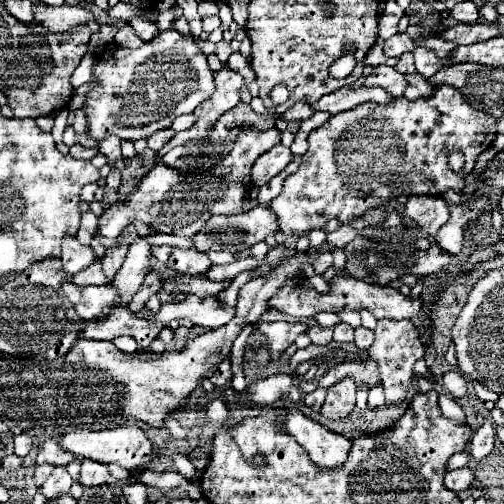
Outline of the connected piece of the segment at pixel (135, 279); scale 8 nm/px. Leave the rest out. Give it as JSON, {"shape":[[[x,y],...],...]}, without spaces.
{"shape":[[[137,236],[137,240],[129,246],[127,258],[123,262],[123,266],[119,268],[117,276],[113,278],[113,286],[115,290],[119,290],[121,294],[121,304],[129,304],[131,296],[139,290],[139,286],[143,284],[143,278],[151,266],[151,244],[147,240],[149,236]]]}

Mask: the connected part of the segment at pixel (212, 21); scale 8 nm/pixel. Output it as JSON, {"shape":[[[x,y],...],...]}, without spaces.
{"shape":[[[206,16],[202,19],[202,32],[199,36],[201,40],[207,40],[210,33],[221,26],[218,16]]]}

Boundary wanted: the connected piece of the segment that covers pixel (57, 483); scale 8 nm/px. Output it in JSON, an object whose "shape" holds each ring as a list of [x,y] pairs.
{"shape":[[[55,466],[55,470],[53,470],[51,476],[45,480],[45,484],[41,486],[41,490],[43,490],[43,494],[45,494],[47,500],[49,500],[49,498],[55,498],[55,496],[67,492],[67,490],[71,488],[71,484],[73,484],[73,478],[69,476],[67,468],[65,468],[65,466]]]}

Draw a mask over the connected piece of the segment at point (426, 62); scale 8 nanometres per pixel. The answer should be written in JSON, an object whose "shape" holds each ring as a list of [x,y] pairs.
{"shape":[[[416,47],[413,50],[416,70],[425,78],[430,78],[438,72],[442,65],[438,58],[435,58],[435,53],[424,47]]]}

